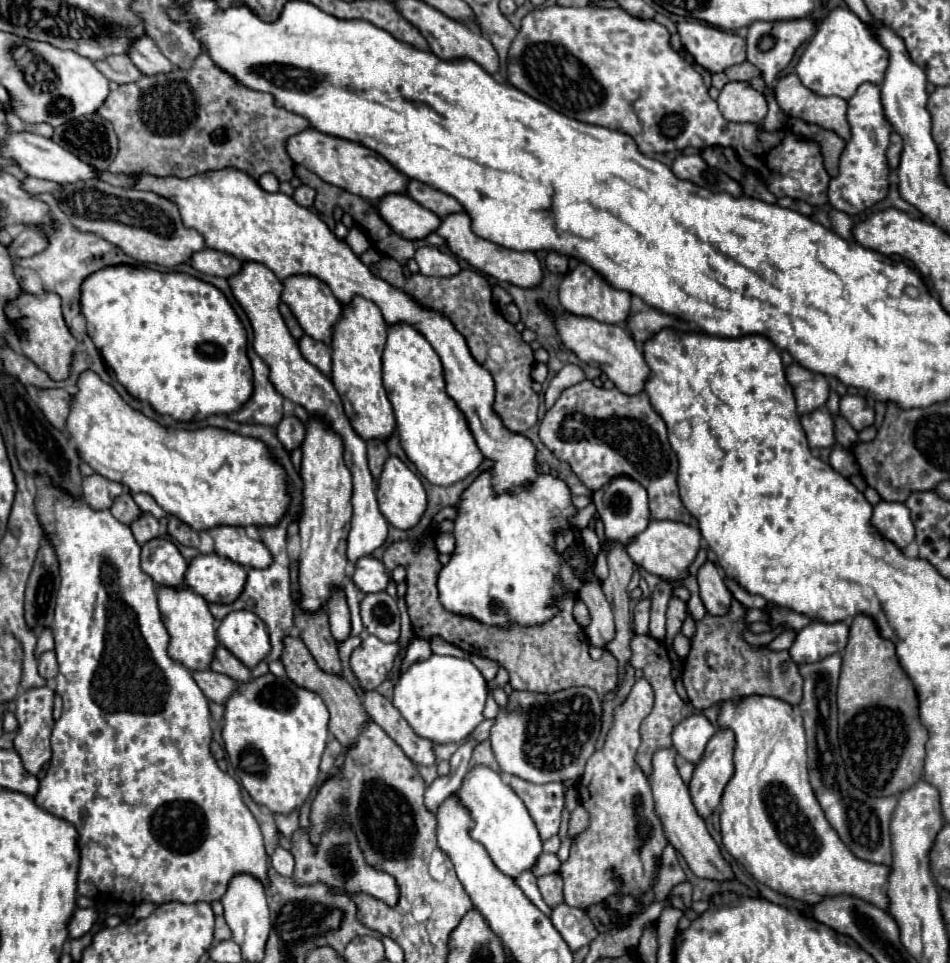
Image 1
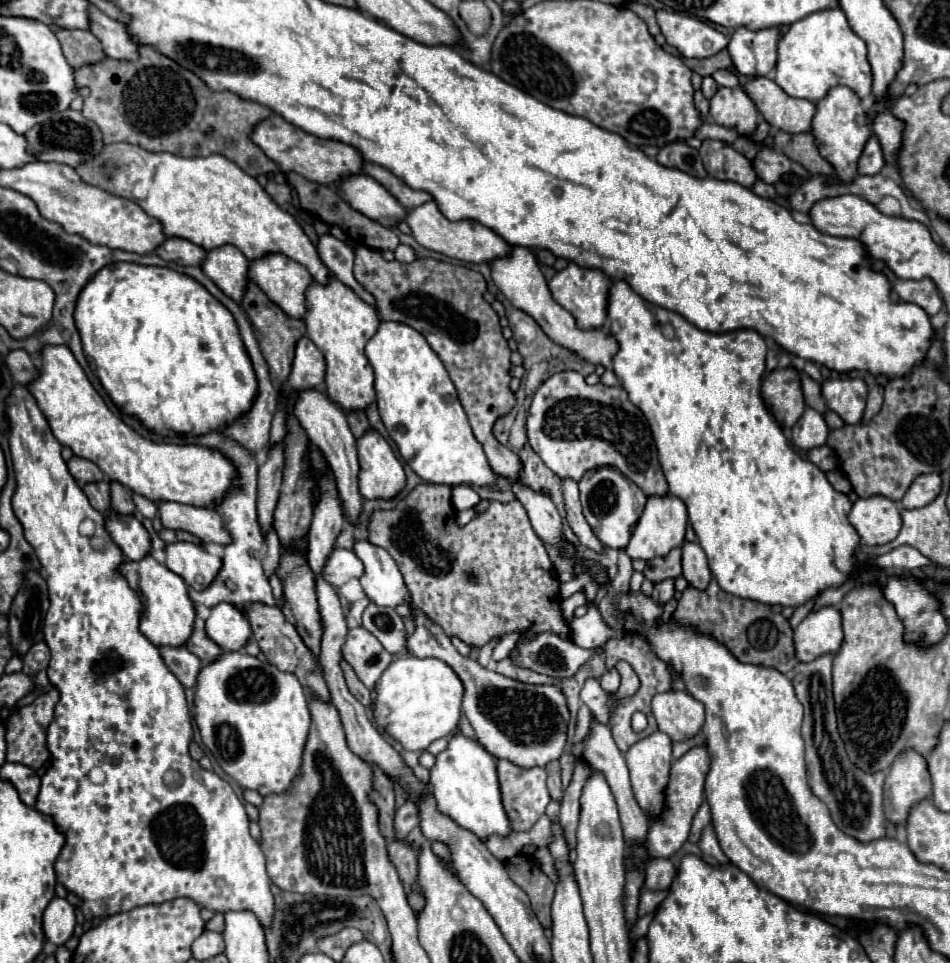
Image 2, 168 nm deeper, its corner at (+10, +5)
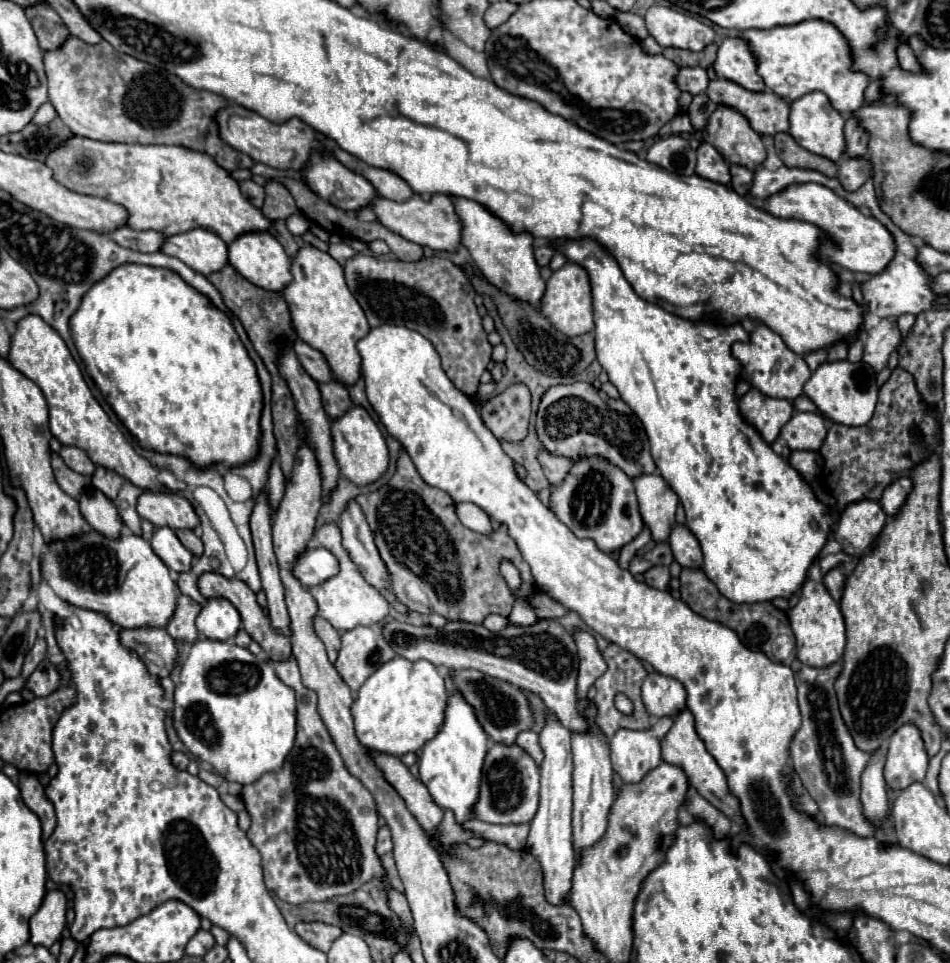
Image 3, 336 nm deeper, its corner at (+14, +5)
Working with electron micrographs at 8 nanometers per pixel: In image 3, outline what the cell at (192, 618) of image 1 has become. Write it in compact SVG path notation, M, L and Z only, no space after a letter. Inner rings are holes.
M87 528L77 538L51 542L47 544L43 574L61 600L73 606L101 610L121 628L165 628L173 620L177 608L177 584L169 568L145 538L131 532L121 534L117 540L109 540L93 528ZM115 572L127 572L121 586L117 586Z

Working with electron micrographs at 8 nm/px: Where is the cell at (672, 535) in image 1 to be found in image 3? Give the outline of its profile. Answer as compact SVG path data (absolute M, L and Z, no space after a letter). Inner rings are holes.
M643 474L633 482L645 526L651 530L655 542L665 542L675 526L675 510L679 504L677 494L659 474Z

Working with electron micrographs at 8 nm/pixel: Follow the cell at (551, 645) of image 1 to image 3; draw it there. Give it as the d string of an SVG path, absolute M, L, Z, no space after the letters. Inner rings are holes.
M401 452L399 460L397 460L397 472L389 480L387 486L383 486L377 492L371 492L371 494L357 496L355 500L361 506L361 510L367 518L367 524L371 526L379 554L385 560L385 566L391 574L393 592L411 610L415 610L423 616L441 614L443 618L447 618L451 622L459 620L459 622L469 622L469 624L483 624L487 614L499 612L501 616L509 616L509 610L513 608L515 600L529 602L533 598L533 594L537 590L533 574L529 570L529 564L523 560L515 540L507 534L507 526L501 524L487 536L465 528L455 514L455 502L449 498L449 494L425 484L421 480L419 472L415 470L411 458L405 452ZM501 560L511 562L521 572L521 586L517 592L511 592L511 588L507 586L507 582L501 574Z

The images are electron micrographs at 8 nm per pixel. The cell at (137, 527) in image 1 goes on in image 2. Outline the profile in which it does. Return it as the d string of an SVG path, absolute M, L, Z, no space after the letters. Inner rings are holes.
M111 482L111 510L115 510L117 514L133 514L135 512L131 492L119 482Z

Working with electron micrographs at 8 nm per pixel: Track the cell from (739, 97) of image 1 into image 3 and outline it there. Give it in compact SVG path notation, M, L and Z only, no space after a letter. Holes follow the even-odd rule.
M719 104L707 122L709 142L725 156L729 164L757 168L765 160L765 144L749 126L747 118L731 106Z

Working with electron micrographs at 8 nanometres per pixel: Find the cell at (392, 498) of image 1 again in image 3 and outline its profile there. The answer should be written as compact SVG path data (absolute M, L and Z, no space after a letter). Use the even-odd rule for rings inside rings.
M353 406L345 416L341 416L339 420L333 420L331 434L333 434L333 442L335 442L333 444L335 458L339 462L343 478L353 482L355 486L367 486L367 484L379 480L387 472L389 450L387 450L385 438L365 408Z

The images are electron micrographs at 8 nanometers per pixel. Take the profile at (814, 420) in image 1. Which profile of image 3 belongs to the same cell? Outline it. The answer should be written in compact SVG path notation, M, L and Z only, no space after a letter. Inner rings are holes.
M795 412L793 418L783 426L781 438L787 440L791 450L817 452L825 440L827 426L821 416L813 412Z

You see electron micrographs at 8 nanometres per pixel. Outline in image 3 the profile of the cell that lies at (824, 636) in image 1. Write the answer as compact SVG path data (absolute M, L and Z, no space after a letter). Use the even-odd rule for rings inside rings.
M807 580L803 584L801 598L795 608L789 610L791 630L797 638L797 658L807 666L829 666L843 656L845 648L845 624L839 604L829 596L823 584Z

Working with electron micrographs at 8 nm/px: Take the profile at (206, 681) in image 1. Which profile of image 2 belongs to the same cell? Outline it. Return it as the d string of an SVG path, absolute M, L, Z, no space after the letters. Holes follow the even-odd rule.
M159 646L159 652L167 668L177 676L177 680L185 688L195 686L197 674L201 670L201 660L195 654L191 654L183 646Z

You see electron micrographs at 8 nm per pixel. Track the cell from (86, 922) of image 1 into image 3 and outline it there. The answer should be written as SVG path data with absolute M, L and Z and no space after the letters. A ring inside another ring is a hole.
M49 890L43 898L41 908L37 910L37 916L33 914L33 918L29 920L29 928L31 928L31 944L41 944L41 946L53 946L67 924L65 918L65 910L67 910L67 898L61 890Z

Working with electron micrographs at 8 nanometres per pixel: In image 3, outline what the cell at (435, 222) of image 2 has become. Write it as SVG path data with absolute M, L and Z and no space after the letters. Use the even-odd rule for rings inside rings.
M413 194L413 198L409 202L393 202L387 198L379 198L375 200L375 204L371 206L375 210L375 214L379 216L379 222L393 230L395 234L403 236L405 240L411 240L419 246L427 246L431 250L441 250L441 252L457 252L457 248L461 246L461 232L463 232L463 222L459 218L459 214L455 212L455 204L451 202L451 198L439 194L433 196L429 202L425 202L419 194Z

